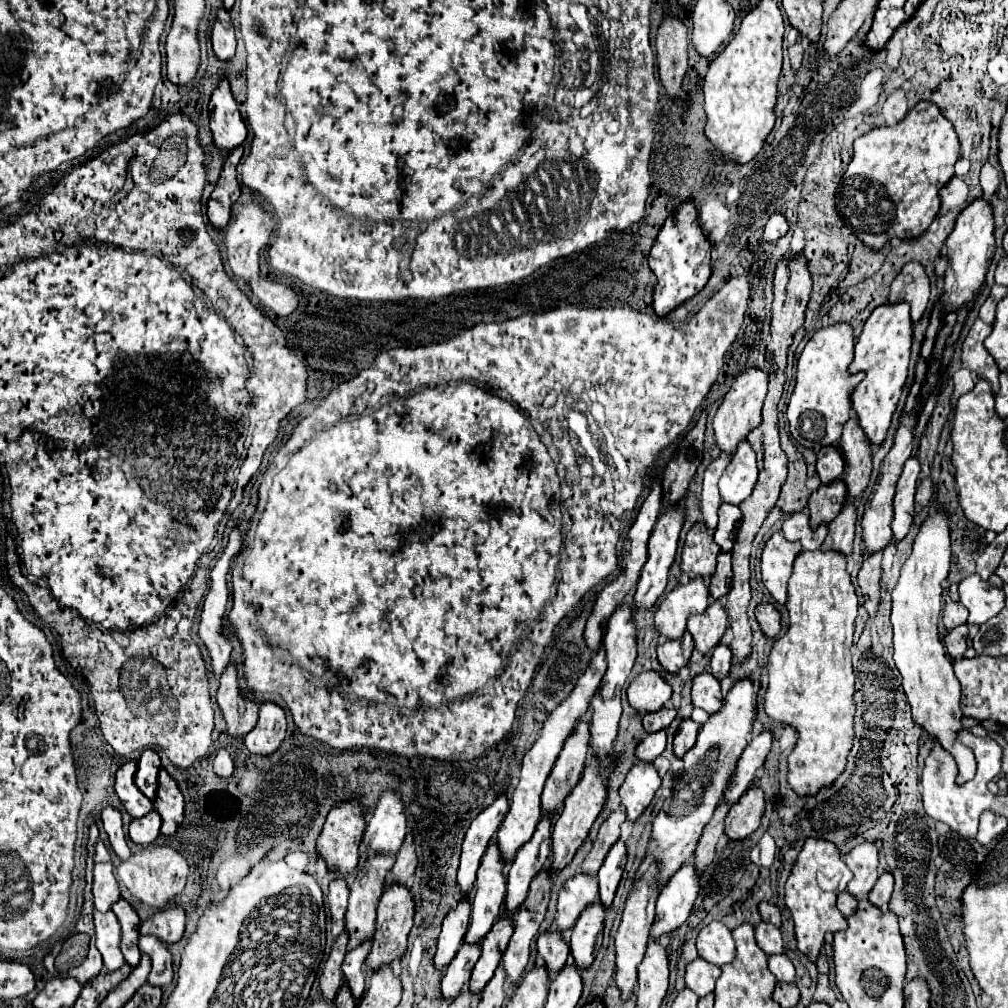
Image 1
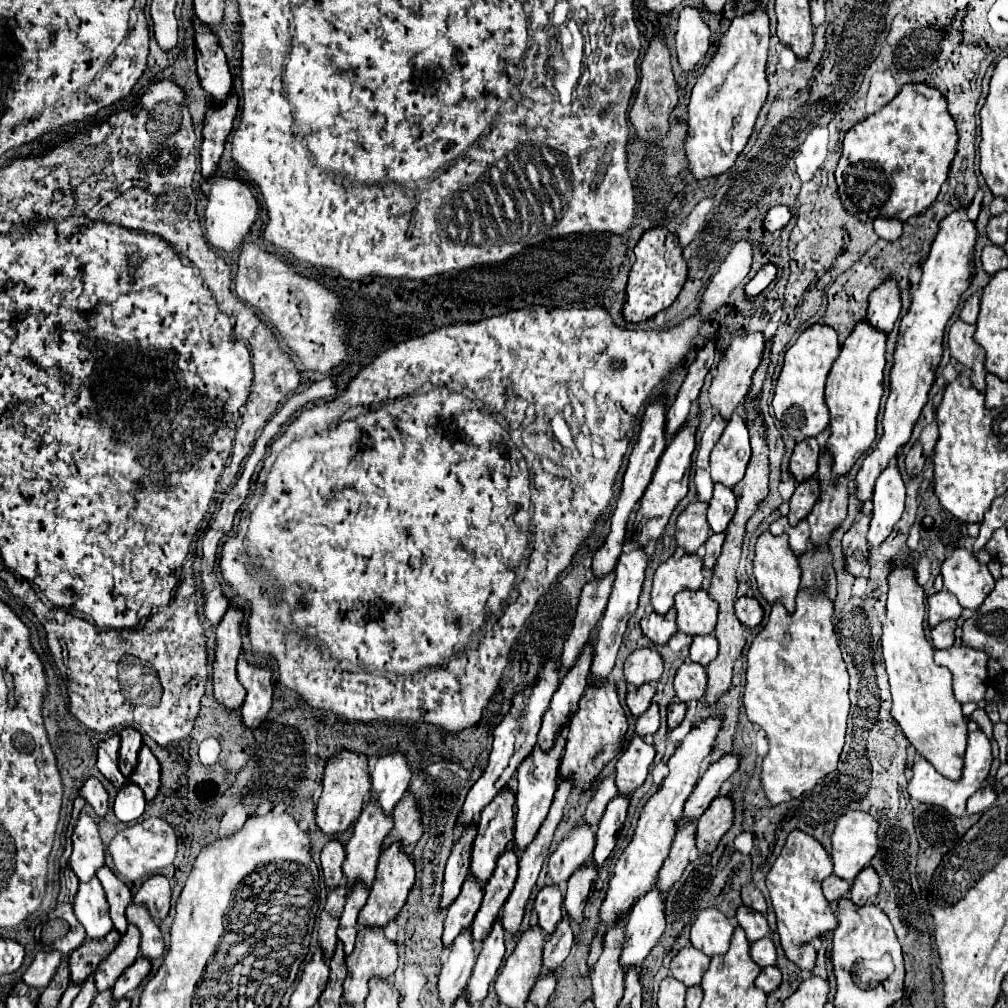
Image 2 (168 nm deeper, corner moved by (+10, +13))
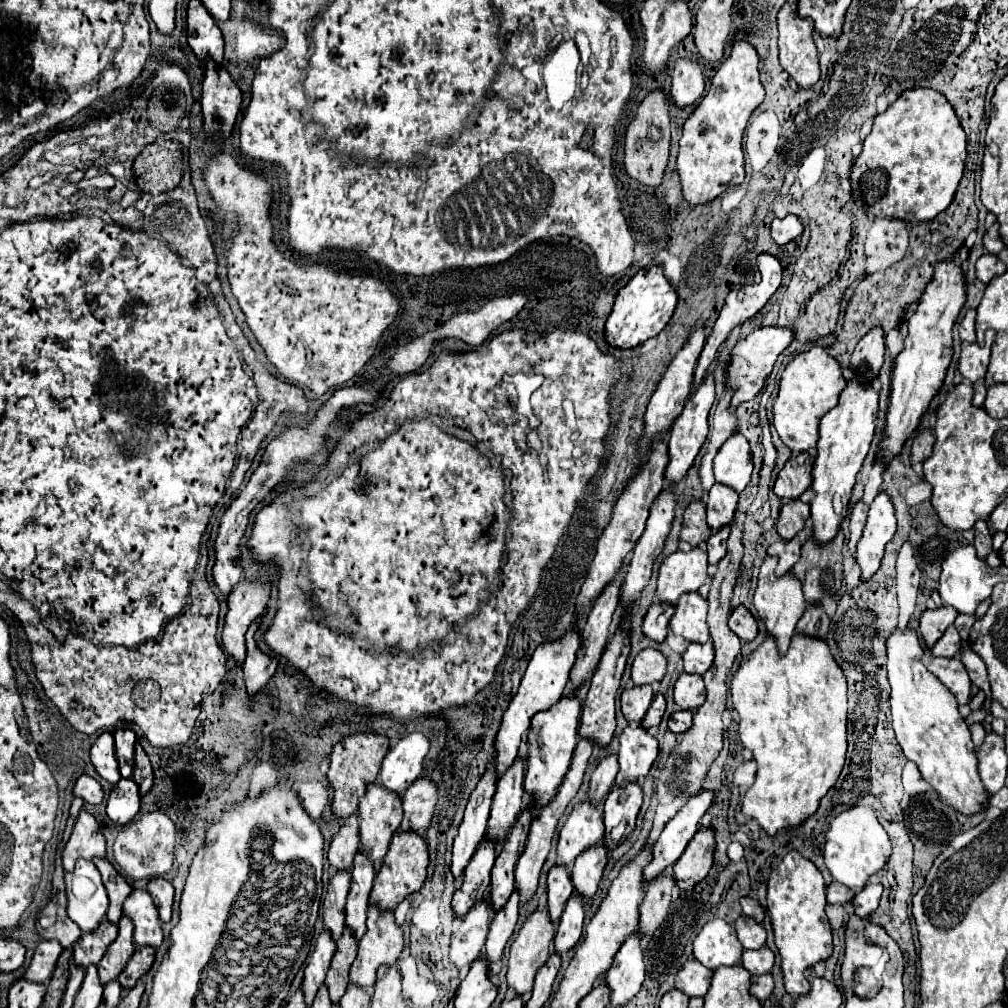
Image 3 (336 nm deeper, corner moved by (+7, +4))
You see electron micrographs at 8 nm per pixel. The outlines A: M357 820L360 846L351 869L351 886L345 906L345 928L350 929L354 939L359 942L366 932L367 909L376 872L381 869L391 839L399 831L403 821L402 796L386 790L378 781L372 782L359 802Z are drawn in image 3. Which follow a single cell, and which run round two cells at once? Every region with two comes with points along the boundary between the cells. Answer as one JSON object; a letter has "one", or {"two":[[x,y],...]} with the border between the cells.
{"A":{"two":[[359,850],[368,860],[377,871]]}}

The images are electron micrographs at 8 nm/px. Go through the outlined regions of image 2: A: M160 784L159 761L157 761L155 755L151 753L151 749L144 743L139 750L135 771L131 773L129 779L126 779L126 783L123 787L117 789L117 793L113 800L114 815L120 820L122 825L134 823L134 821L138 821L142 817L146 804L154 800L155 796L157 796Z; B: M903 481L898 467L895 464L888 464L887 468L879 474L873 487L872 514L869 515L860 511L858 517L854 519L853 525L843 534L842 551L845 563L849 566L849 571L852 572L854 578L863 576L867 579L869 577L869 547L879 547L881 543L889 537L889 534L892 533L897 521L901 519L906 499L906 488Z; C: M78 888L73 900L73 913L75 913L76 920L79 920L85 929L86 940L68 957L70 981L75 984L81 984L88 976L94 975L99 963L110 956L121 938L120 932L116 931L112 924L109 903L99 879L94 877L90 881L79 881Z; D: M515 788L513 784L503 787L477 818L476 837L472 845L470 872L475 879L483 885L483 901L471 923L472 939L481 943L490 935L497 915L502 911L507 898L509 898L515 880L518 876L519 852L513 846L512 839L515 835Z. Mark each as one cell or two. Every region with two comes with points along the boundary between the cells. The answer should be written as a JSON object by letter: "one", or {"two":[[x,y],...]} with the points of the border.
{"A":{"two":[[127,779],[142,791],[147,802]]},"B":{"two":[[871,515],[865,535],[866,542],[870,546]]},"C":{"two":[[113,929],[101,938],[86,937]]},"D":{"two":[[512,846],[508,846],[498,856],[494,869],[486,883]]}}

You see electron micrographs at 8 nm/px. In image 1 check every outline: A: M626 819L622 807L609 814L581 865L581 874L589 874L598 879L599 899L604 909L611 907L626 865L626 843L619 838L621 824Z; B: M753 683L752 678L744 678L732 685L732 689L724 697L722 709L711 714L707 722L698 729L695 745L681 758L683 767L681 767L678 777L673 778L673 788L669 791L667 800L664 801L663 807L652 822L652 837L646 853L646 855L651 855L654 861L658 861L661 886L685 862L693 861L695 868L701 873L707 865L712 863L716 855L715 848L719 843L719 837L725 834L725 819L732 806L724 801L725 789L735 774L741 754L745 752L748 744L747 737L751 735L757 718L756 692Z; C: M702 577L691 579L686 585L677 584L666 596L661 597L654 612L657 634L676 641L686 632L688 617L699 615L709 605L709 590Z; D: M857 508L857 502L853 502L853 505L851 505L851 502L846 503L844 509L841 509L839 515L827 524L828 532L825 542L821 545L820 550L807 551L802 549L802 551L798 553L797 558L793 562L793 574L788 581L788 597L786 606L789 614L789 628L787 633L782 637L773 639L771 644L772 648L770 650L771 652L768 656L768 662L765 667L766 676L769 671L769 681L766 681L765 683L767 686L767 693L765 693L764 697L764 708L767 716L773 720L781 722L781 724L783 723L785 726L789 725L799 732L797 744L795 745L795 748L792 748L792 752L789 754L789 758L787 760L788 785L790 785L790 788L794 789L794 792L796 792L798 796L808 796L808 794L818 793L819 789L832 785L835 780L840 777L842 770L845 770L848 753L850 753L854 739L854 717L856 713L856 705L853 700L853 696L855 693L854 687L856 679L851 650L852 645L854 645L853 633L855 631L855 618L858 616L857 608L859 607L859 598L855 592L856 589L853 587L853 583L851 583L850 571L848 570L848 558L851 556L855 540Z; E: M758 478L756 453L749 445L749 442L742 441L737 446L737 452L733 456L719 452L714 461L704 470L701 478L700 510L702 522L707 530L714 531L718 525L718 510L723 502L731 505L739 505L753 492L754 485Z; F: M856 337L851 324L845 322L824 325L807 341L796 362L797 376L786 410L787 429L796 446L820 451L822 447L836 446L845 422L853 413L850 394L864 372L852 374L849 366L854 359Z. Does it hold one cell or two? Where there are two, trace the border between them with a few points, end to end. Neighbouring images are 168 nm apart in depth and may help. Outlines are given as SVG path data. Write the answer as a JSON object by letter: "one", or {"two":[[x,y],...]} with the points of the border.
{"A":{"two":[[620,840],[608,851],[598,868],[596,877]]},"B":{"two":[[723,799],[714,809],[712,817],[703,828],[694,853],[690,858],[691,860]]},"C":"one","D":{"two":[[820,550],[839,551],[848,557]]},"E":{"two":[[731,456],[718,478],[717,484],[719,496],[724,501]]},"F":"one"}

